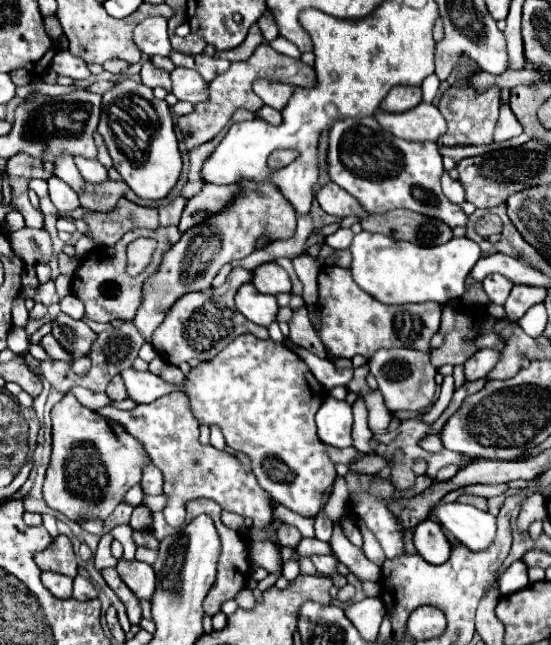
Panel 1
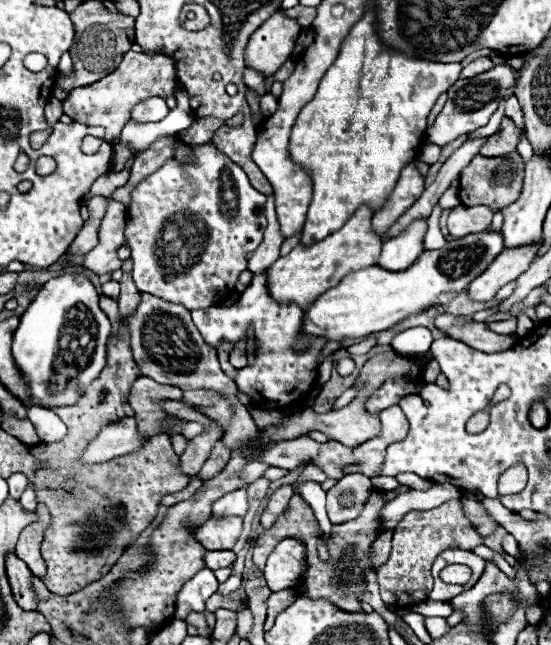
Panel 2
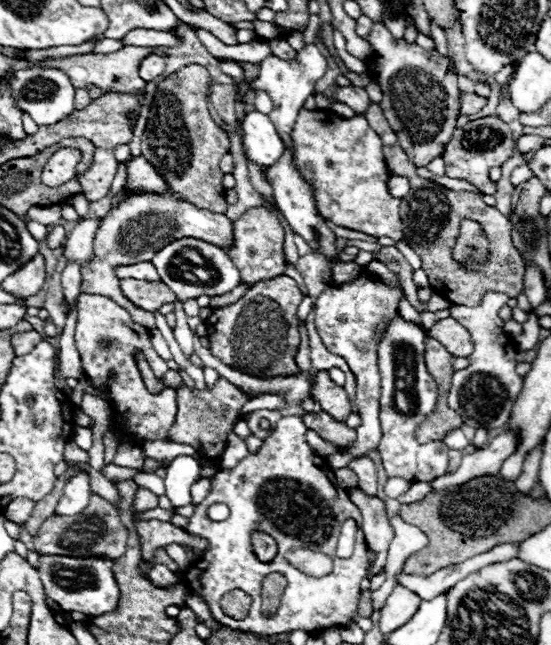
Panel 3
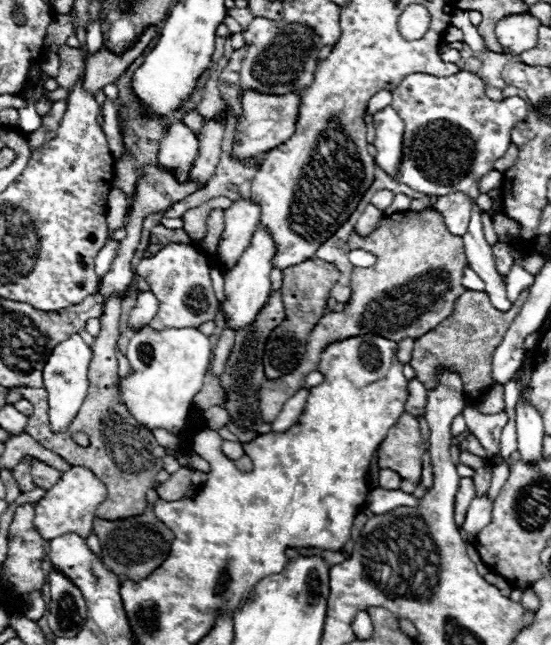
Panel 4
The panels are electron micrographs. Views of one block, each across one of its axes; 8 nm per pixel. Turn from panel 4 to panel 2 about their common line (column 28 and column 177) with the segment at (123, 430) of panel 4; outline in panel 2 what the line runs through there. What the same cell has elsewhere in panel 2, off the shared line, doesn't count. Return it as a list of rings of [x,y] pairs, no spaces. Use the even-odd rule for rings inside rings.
[[[138,378],[132,384],[128,402],[132,404],[132,410],[136,414],[136,424],[138,424],[140,436],[152,438],[156,434],[168,434],[168,436],[182,434],[184,424],[186,424],[184,420],[176,420],[166,430],[160,428],[160,422],[170,416],[162,408],[164,400],[182,400],[182,390],[172,388],[168,384],[158,384],[152,378]]]

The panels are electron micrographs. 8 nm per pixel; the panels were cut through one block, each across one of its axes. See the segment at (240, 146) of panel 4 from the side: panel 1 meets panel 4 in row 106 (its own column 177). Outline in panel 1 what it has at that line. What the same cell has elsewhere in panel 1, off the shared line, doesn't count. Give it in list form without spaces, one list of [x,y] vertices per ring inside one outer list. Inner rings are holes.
[[[240,178],[236,186],[240,190],[234,200],[206,222],[186,230],[180,242],[176,242],[164,254],[156,274],[144,282],[142,304],[136,312],[134,324],[146,338],[150,338],[152,332],[162,324],[166,312],[180,296],[194,290],[208,290],[220,268],[252,254],[260,238],[266,236],[270,242],[276,242],[294,236],[296,212],[292,204],[280,194],[278,186],[274,186],[274,182],[252,182],[248,178]]]

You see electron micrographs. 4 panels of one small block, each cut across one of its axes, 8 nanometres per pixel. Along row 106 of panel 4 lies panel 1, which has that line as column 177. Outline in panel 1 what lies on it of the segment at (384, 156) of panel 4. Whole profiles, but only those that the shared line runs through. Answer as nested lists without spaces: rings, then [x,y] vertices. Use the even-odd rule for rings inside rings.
[[[242,334],[216,358],[192,368],[180,388],[152,372],[138,372],[134,368],[124,370],[122,378],[128,388],[128,398],[136,404],[148,404],[164,394],[184,392],[198,424],[218,426],[226,444],[250,458],[258,484],[276,502],[300,516],[316,516],[324,488],[336,478],[334,464],[316,434],[314,422],[316,410],[328,392],[316,382],[308,366],[282,342]]]

